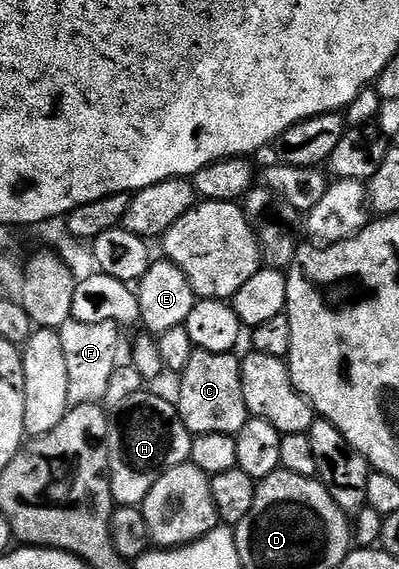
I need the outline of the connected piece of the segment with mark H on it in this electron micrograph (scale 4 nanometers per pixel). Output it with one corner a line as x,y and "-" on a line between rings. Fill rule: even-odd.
140,392
130,398
129,405
122,411
123,419
117,422
117,442
119,438
119,450
114,455
109,467
111,479
111,494
120,507
138,507
147,499
147,493
169,472
169,468
188,465
193,445
193,435
187,430
182,418
179,415
179,407
174,401
162,398
159,394
147,394

